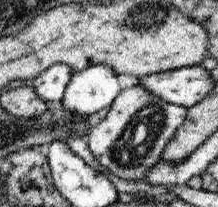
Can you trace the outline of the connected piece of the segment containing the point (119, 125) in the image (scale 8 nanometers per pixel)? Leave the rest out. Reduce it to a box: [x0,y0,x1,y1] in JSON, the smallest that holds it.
[85,84,188,182]

